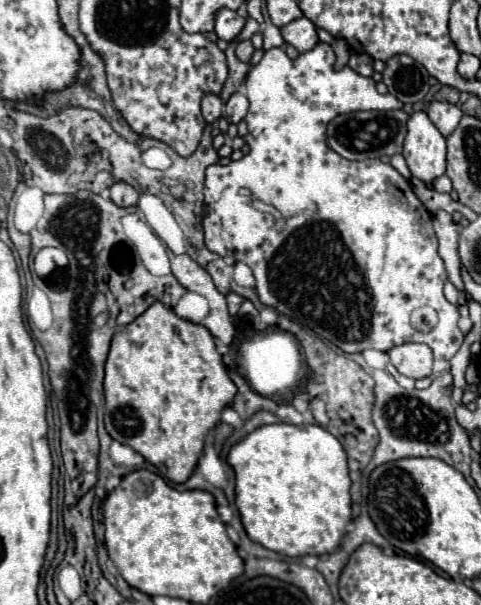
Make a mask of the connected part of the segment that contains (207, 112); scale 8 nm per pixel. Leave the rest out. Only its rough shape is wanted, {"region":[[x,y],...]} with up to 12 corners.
{"region":[[205,93],[201,113],[207,123],[215,123],[223,113],[219,95]]}

